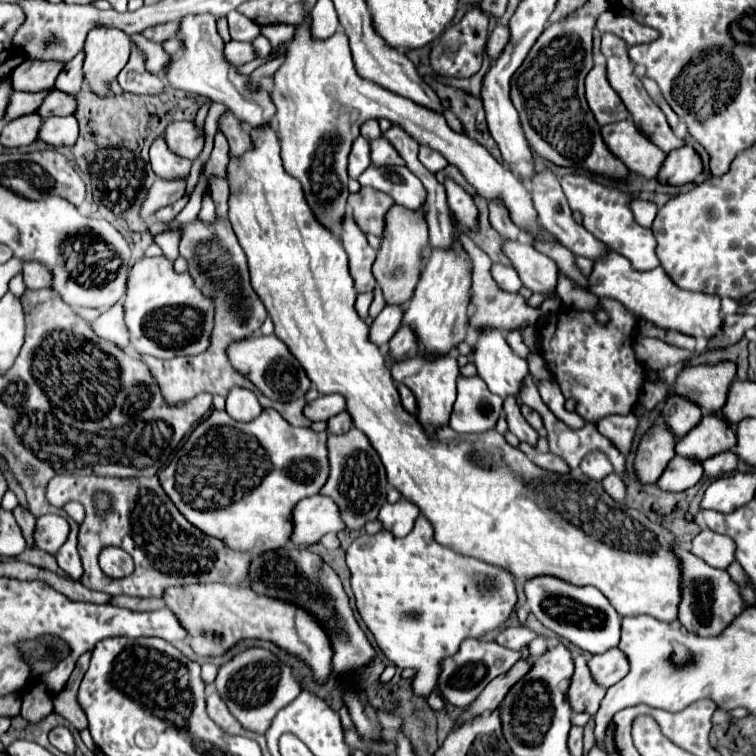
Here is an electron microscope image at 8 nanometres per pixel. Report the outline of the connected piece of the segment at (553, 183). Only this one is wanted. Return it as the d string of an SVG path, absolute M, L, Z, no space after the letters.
M539 168L537 176L533 178L533 202L535 202L535 208L537 208L537 212L539 212L539 222L541 222L549 232L553 232L553 234L561 240L561 244L563 244L565 248L569 248L573 254L585 256L585 258L589 258L589 260L601 260L601 258L605 258L605 256L609 254L609 248L603 246L603 242L599 242L593 234L589 234L583 226L579 226L579 224L573 220L571 208L569 208L569 204L567 204L567 200L565 200L565 194L563 194L561 186L559 186L559 180L557 180L557 176L555 176L551 170L547 170L547 168Z

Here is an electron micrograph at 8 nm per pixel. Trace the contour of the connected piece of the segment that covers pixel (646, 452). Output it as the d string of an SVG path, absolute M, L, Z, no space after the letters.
M665 424L653 426L641 438L633 470L641 484L653 484L665 470L667 462L675 456L675 436L667 430Z

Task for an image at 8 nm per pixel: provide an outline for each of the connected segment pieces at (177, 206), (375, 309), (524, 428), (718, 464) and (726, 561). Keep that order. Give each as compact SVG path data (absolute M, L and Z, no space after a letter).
M183 196L179 202L175 202L175 204L167 206L167 208L161 208L161 210L155 214L157 222L163 222L163 224L171 224L171 222L177 218L177 212L181 212L185 204L187 204L187 196Z
M379 286L373 288L373 302L371 302L371 308L369 308L369 320L373 320L381 310L385 308L385 302L383 302L383 294L379 290Z
M505 398L503 408L505 408L505 414L507 414L509 430L511 430L521 442L527 442L527 444L531 444L533 448L537 448L539 434L525 422L525 418L523 418L521 412L519 412L519 404L515 402L515 398Z
M727 450L725 454L717 454L713 458L707 458L707 462L703 462L703 472L707 478L719 478L727 472L733 472L737 468L737 464L739 464L737 456L731 450Z
M705 528L693 538L691 552L703 558L709 566L723 570L735 560L735 542L729 536L721 536Z

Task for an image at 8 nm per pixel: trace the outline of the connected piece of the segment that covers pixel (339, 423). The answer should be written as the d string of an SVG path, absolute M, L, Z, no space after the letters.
M339 412L337 416L327 420L329 434L345 434L349 428L351 428L351 416L347 412Z

